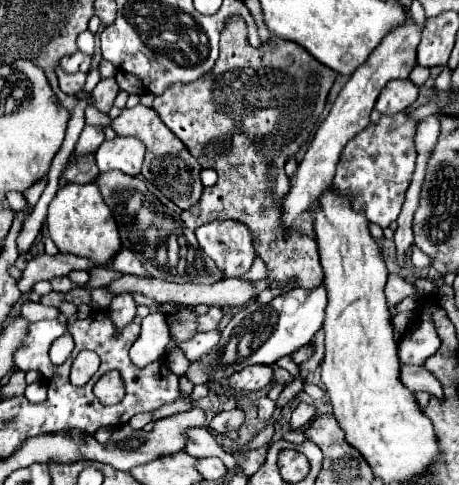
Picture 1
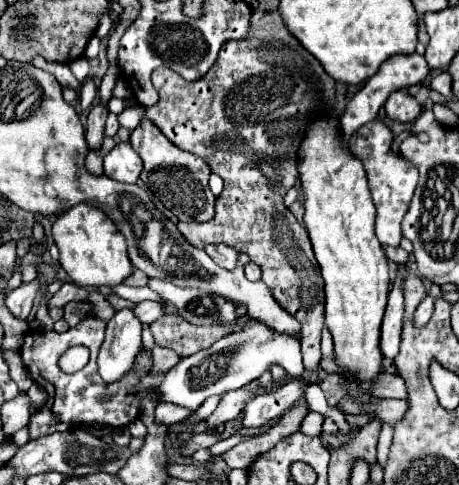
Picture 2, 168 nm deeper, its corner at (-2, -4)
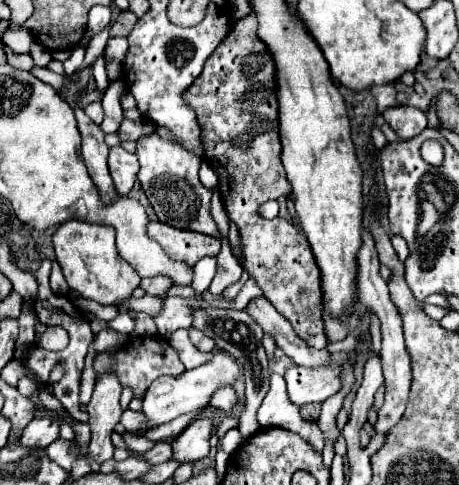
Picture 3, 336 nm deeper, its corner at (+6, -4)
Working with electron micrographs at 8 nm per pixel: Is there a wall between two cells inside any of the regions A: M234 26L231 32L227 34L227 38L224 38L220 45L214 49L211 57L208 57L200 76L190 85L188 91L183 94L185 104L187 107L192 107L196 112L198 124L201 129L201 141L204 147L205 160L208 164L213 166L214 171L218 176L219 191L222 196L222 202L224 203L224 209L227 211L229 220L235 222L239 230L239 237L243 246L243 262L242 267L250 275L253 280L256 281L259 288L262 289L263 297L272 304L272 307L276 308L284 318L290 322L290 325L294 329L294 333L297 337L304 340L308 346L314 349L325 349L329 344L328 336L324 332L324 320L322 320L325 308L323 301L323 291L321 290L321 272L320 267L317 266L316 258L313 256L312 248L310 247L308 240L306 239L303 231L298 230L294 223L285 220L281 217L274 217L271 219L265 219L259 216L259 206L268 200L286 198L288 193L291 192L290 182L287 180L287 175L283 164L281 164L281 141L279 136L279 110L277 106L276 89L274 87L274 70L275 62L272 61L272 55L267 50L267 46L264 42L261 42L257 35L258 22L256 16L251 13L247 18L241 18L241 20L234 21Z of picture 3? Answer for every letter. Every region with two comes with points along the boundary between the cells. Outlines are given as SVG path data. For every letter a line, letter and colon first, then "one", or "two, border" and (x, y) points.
A: one

